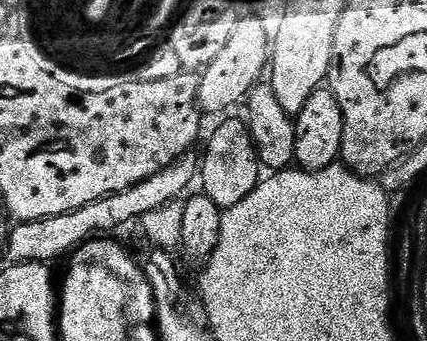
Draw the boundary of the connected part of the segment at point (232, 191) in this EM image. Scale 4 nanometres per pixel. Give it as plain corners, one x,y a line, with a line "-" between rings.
228,117
211,134
207,142
207,151
201,154
201,182
203,178
202,193
206,194
213,204
221,208
241,204
253,188
261,180
261,167
259,158
255,154
255,145
251,139
251,131
247,129
246,121

